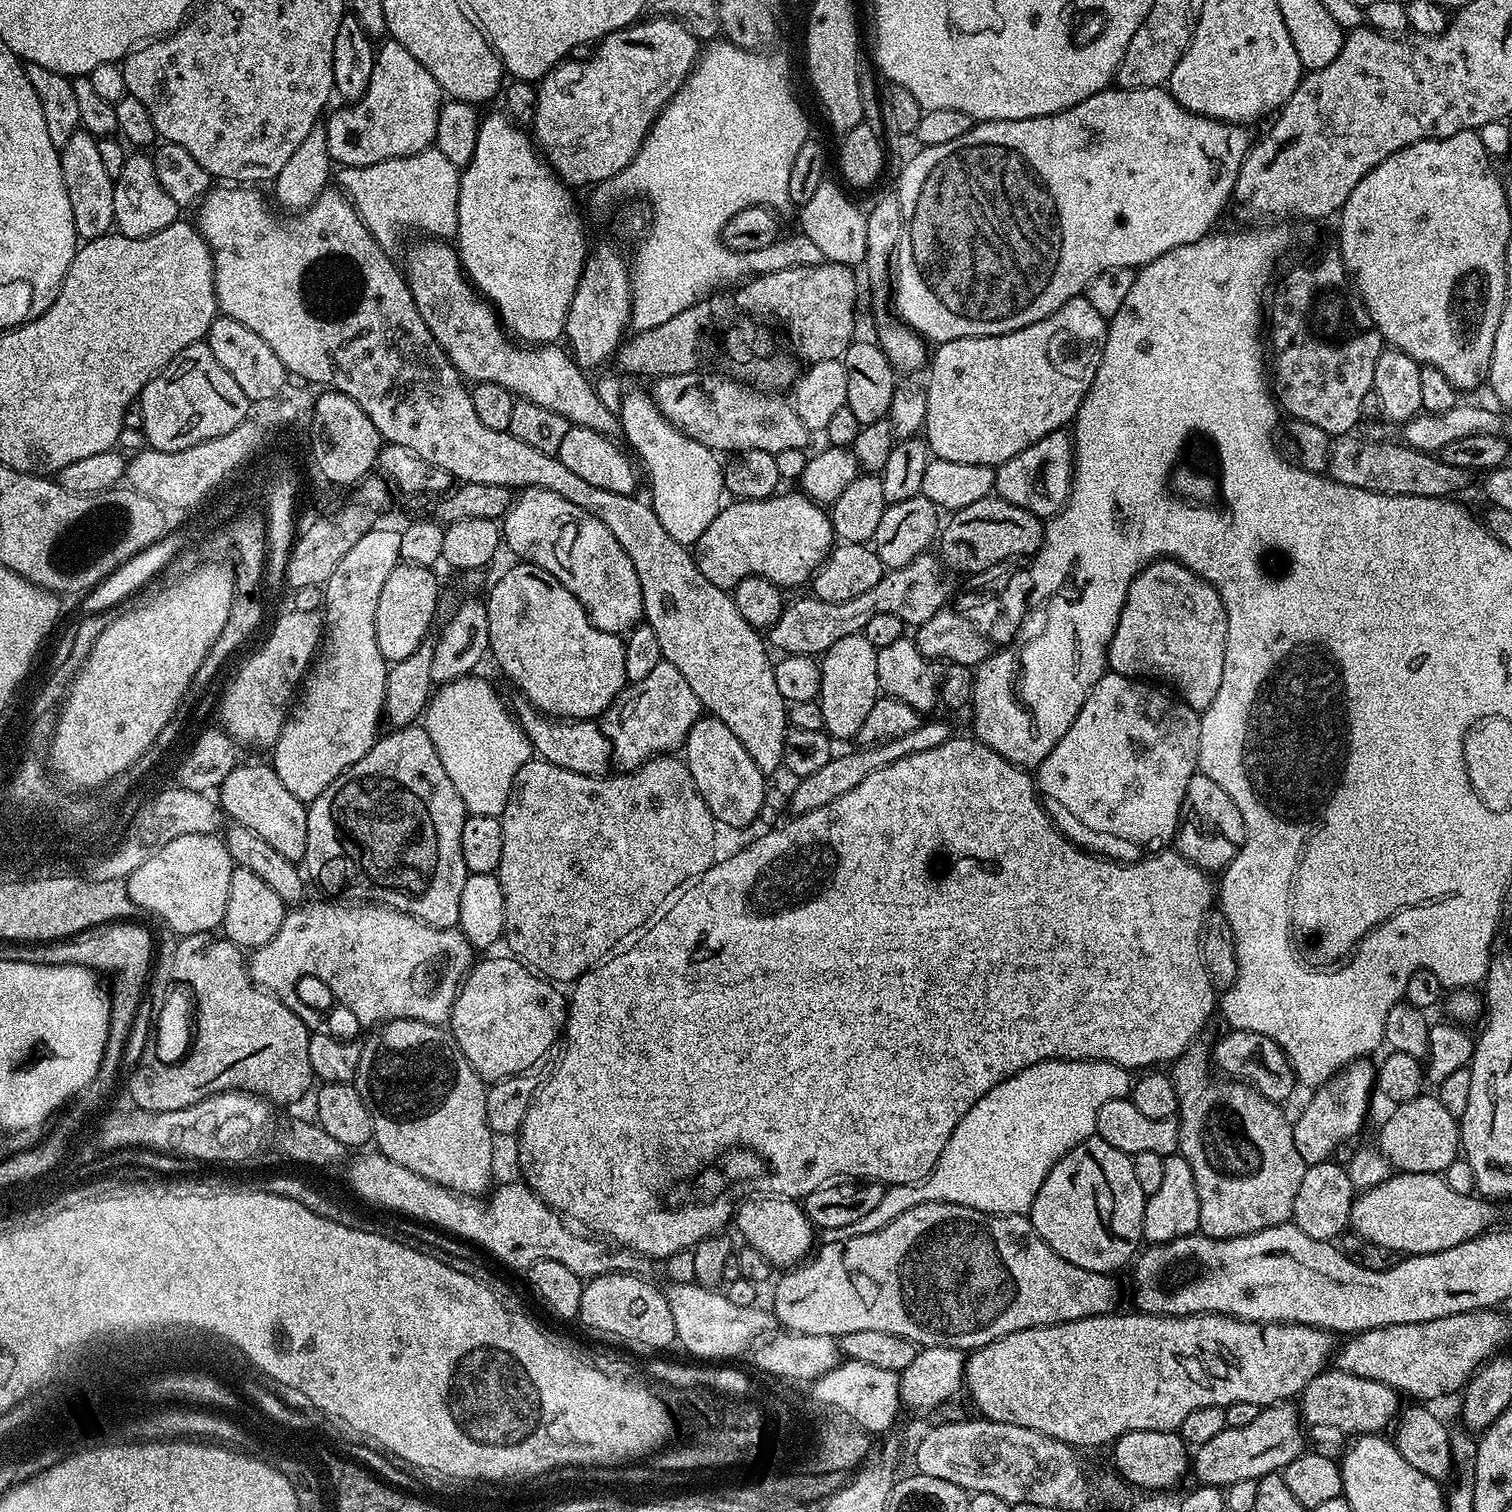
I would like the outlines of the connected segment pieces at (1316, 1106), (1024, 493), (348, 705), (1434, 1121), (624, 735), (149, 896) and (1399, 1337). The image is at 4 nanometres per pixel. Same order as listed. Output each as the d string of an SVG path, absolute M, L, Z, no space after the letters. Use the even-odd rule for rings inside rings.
M1357 1062L1343 1069L1323 1090L1312 1094L1308 1105L1301 1110L1300 1117L1295 1117L1292 1125L1294 1146L1298 1146L1298 1154L1302 1154L1305 1165L1321 1164L1333 1155L1331 1152L1339 1144L1359 1134L1368 1116L1368 1103L1372 1100L1372 1092L1374 1096L1375 1082L1376 1068L1368 1062Z
M1061 430L1046 434L1034 446L1026 446L1022 454L1014 454L1006 463L996 468L995 495L1014 506L1022 506L1022 510L1030 510L1041 518L1051 518L1064 511L1064 504L1072 492L1072 466L1074 463L1074 440L1067 431Z
M373 527L362 538L358 538L358 542L354 542L354 547L346 553L346 558L342 558L342 562L338 562L338 566L334 566L334 574L330 574L330 578L323 585L322 628L326 635L323 637L318 649L318 655L313 659L298 689L298 699L291 705L282 730L278 734L276 743L270 752L270 755L272 755L270 757L272 767L275 768L278 778L282 778L282 786L286 786L286 790L290 790L290 794L294 794L294 798L305 802L311 802L314 798L318 798L318 794L322 794L322 790L326 790L326 786L330 786L330 782L334 782L334 778L338 778L338 774L342 774L350 766L354 766L354 762L358 762L358 758L365 756L377 742L378 733L381 731L380 724L382 725L382 717L384 715L386 678L388 677L390 664L389 661L385 660L382 650L378 650L378 638L374 634L374 622L378 614L378 598L382 594L382 585L386 583L386 578L390 578L390 570L394 570L396 565L401 563L401 546L402 538L397 529Z
M1421 1094L1405 1104L1397 1104L1380 1128L1378 1151L1397 1173L1435 1172L1442 1174L1461 1155L1460 1122L1442 1106L1439 1095Z
M662 662L646 674L646 678L629 683L623 692L616 695L616 701L599 717L600 729L606 734L606 738L612 747L612 768L617 773L633 772L635 768L641 768L643 764L653 756L661 754L676 754L681 751L694 726L694 722L700 719L702 709L698 694L690 690L690 682L682 678L682 670L678 666Z
M182 834L157 848L138 870L127 876L130 898L137 909L153 912L180 936L212 932L224 922L233 862L223 839L213 834Z
M1481 1310L1479 1312L1459 1312L1446 1318L1434 1318L1430 1322L1395 1324L1374 1330L1349 1335L1344 1345L1339 1345L1334 1356L1334 1364L1346 1374L1358 1374L1358 1378L1370 1378L1382 1382L1405 1397L1413 1396L1416 1402L1440 1400L1451 1392L1459 1393L1472 1379L1473 1372L1487 1363L1501 1351L1508 1340L1508 1320L1500 1310Z

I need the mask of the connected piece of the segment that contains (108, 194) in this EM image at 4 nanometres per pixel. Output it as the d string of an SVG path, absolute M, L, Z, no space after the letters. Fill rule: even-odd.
M78 130L66 142L66 146L60 149L60 165L62 166L62 178L66 182L66 194L70 194L70 210L74 210L74 226L77 237L87 242L105 235L114 224L114 190L112 189L114 178L106 174L106 166L102 166L102 158L98 154L96 145L97 137L89 132Z

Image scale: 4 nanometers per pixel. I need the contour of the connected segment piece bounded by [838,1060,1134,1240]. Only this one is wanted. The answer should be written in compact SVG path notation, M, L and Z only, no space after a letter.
M1043 1060L1034 1066L1026 1066L1009 1080L1003 1080L994 1090L990 1090L954 1126L954 1134L950 1134L950 1142L946 1142L946 1150L942 1150L942 1158L934 1166L934 1170L918 1184L893 1184L885 1187L882 1202L874 1206L858 1222L850 1222L850 1226L838 1229L839 1239L854 1238L858 1234L874 1234L882 1230L898 1214L906 1214L919 1204L926 1202L942 1202L973 1208L979 1212L989 1212L991 1216L1023 1216L1031 1213L1032 1203L1042 1190L1042 1182L1046 1182L1046 1174L1074 1146L1086 1142L1096 1135L1098 1110L1111 1100L1123 1100L1132 1091L1134 1083L1129 1069L1118 1066L1109 1060Z

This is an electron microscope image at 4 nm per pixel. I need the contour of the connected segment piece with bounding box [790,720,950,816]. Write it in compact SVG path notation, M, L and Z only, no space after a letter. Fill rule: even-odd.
M940 720L921 722L910 734L902 734L902 738L893 740L883 740L881 744L869 744L867 746L856 746L853 752L844 752L833 755L826 766L821 766L817 772L809 776L799 777L795 781L796 789L790 792L790 808L796 816L806 814L810 810L818 810L834 798L842 798L842 794L854 790L858 782L863 782L865 778L870 778L874 770L882 770L882 766L890 766L910 754L922 754L922 750L934 750L934 746L942 746L950 738L948 728Z

